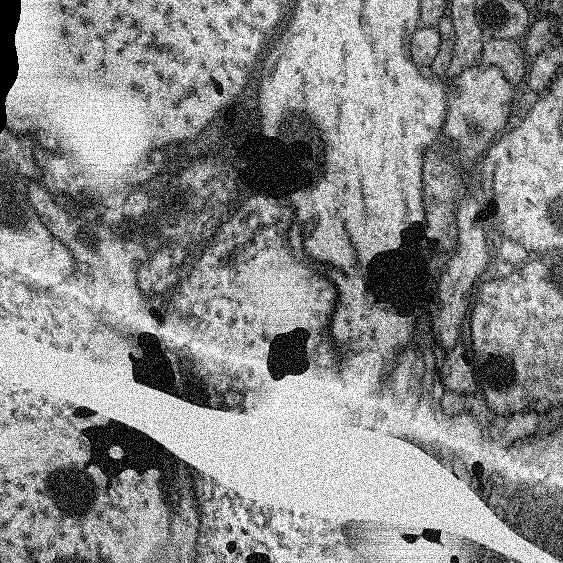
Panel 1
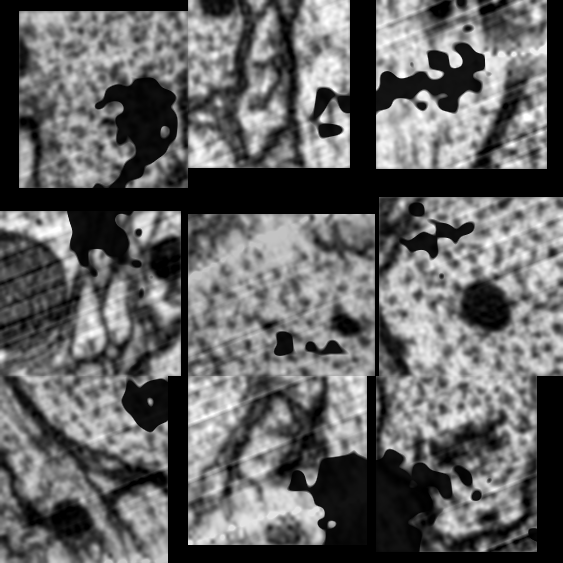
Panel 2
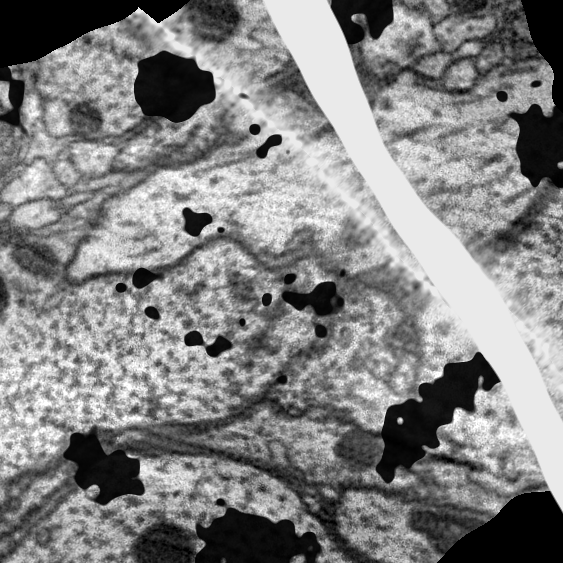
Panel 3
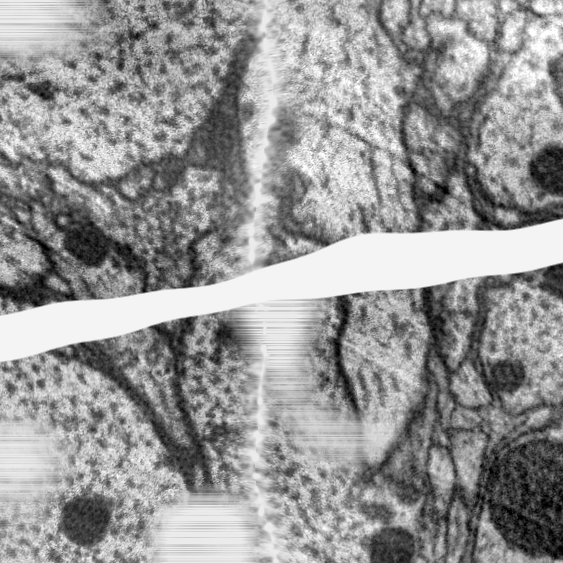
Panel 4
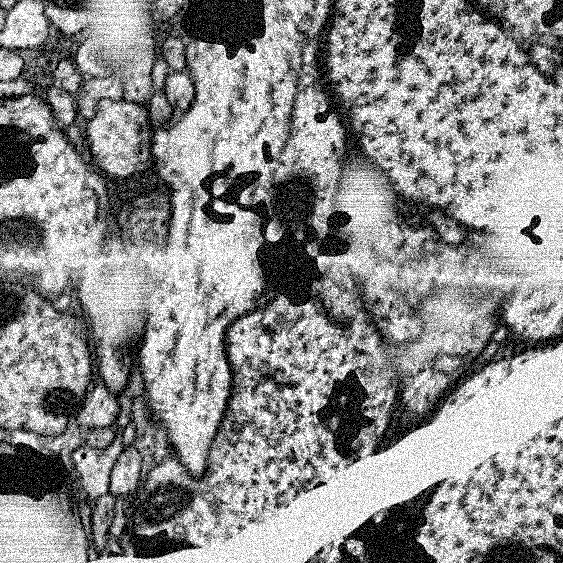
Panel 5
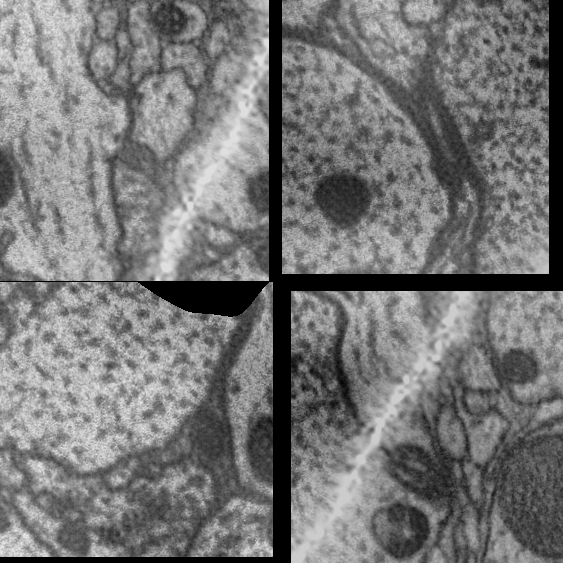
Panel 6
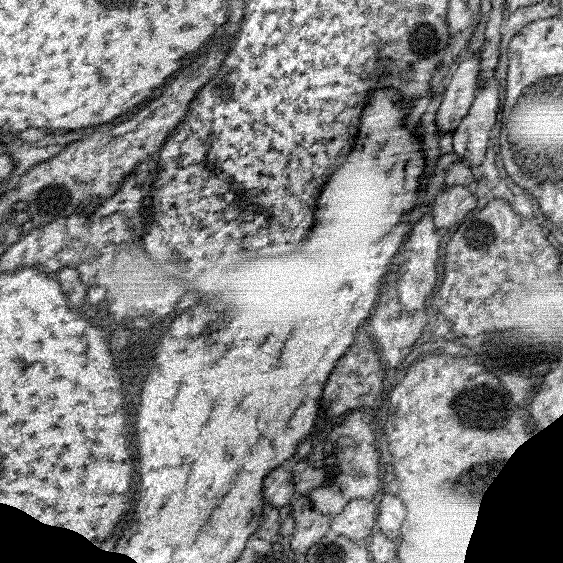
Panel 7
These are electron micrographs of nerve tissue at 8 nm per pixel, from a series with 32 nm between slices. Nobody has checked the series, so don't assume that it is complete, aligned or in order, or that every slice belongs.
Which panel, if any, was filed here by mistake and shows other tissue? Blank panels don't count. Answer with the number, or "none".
none

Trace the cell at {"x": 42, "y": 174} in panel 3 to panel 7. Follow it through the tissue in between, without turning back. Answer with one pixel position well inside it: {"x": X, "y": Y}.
{"x": 471, "y": 138}

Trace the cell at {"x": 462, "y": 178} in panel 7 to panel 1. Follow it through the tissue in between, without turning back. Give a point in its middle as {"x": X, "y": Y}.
{"x": 452, "y": 404}

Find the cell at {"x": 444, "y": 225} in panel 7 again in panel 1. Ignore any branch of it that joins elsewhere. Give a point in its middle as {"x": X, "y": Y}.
{"x": 458, "y": 374}

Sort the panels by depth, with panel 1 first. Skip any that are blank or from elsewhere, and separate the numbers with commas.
1, 6, 5, 3, 4, 2, 7

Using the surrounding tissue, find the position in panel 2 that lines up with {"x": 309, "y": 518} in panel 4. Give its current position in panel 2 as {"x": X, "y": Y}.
{"x": 87, "y": 83}

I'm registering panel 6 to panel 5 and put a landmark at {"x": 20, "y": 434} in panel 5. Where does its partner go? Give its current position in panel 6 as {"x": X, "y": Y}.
{"x": 556, "y": 403}

